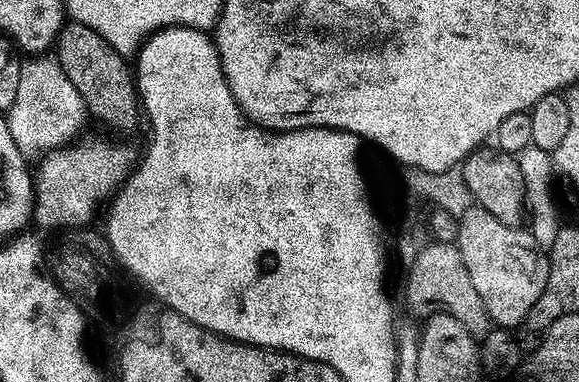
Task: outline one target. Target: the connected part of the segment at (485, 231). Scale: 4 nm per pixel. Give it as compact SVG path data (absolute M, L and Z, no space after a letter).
M474 206L458 218L453 243L461 254L461 262L465 262L465 270L469 270L469 279L473 281L477 294L481 294L481 302L485 302L492 325L503 330L515 330L518 324L520 327L526 321L529 310L533 310L533 302L541 298L541 290L545 290L551 269L548 253L535 241L530 230L523 226L505 226L505 222L497 222L489 210Z

